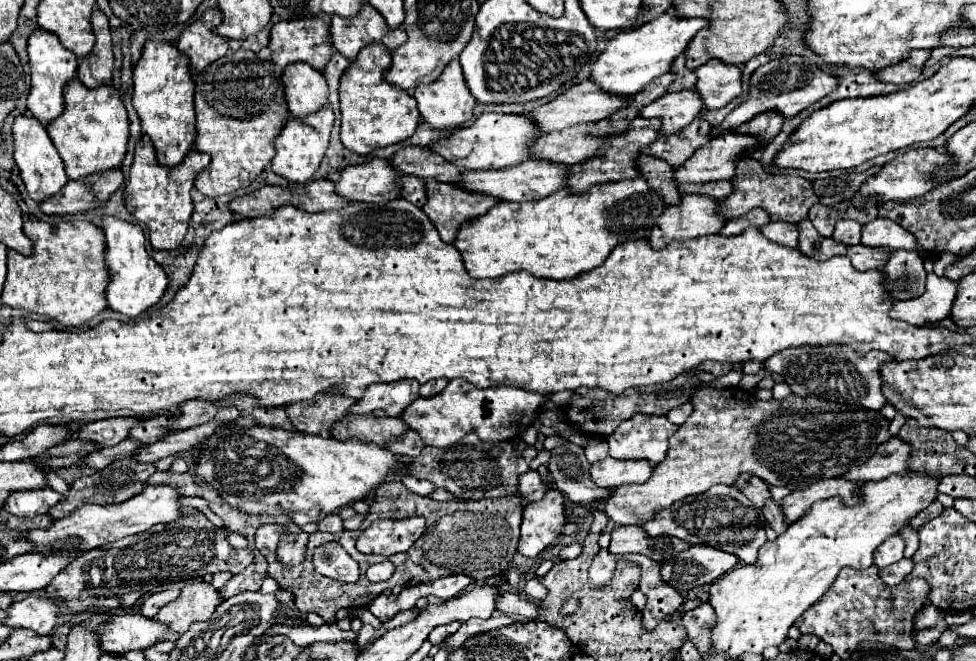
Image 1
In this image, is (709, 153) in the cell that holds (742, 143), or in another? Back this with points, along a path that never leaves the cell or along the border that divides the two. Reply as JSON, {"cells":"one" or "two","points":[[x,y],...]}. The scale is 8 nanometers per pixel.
{"cells":"one","points":[[715,159]]}

